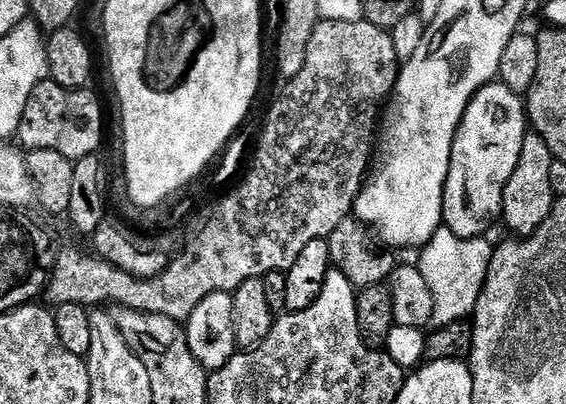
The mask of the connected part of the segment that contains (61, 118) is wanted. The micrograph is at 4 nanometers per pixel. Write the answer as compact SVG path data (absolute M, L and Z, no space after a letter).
M51 81L39 82L28 91L24 100L25 109L21 115L18 140L24 147L32 151L57 151L64 159L75 161L84 159L87 155L96 155L99 152L100 142L104 139L104 127L100 124L100 107L92 103L87 107L88 99L80 89L59 87Z

